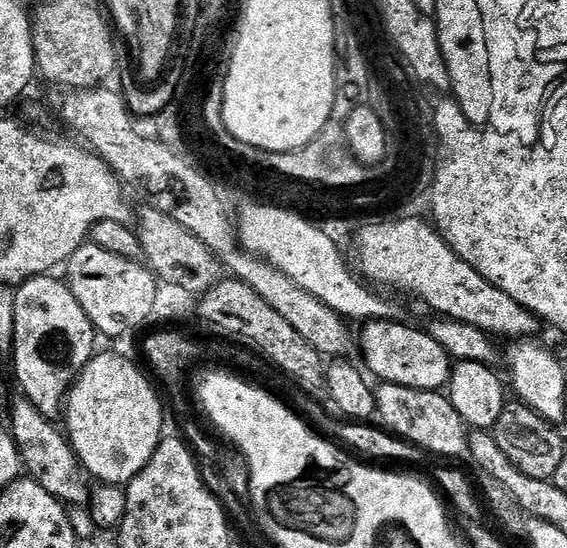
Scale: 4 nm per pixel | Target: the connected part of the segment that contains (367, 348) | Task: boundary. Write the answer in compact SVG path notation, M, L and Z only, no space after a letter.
M369 321L361 329L364 330L360 333L360 339L358 335L358 349L364 352L364 361L369 369L367 372L380 377L376 379L389 385L405 385L411 389L431 389L433 391L443 390L449 384L454 368L449 353L423 328L411 329L408 323L399 321Z

